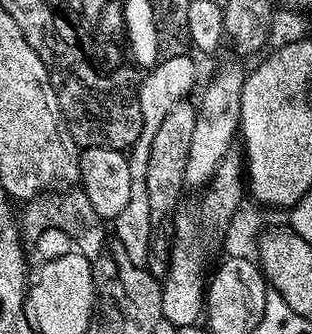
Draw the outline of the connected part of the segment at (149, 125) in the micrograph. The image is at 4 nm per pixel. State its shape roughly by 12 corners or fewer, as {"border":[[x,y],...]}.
{"border":[[191,55],[161,60],[140,84],[144,129],[127,153],[130,202],[114,222],[130,262],[146,265],[150,146],[196,84]]}

